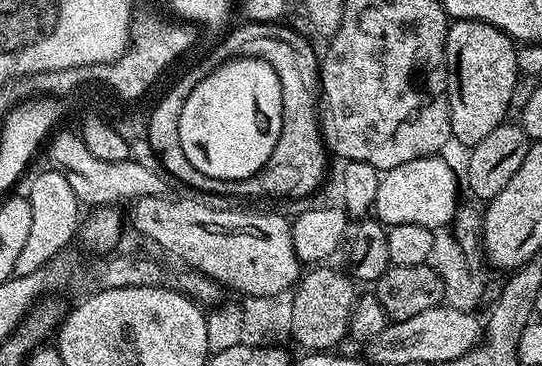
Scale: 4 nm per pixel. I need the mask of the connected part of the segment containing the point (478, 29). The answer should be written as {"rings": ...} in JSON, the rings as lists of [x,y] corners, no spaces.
{"rings":[[[455,20],[447,27],[447,99],[451,109],[451,137],[464,148],[485,140],[508,117],[509,96],[517,84],[516,43],[493,24],[481,20]]]}

